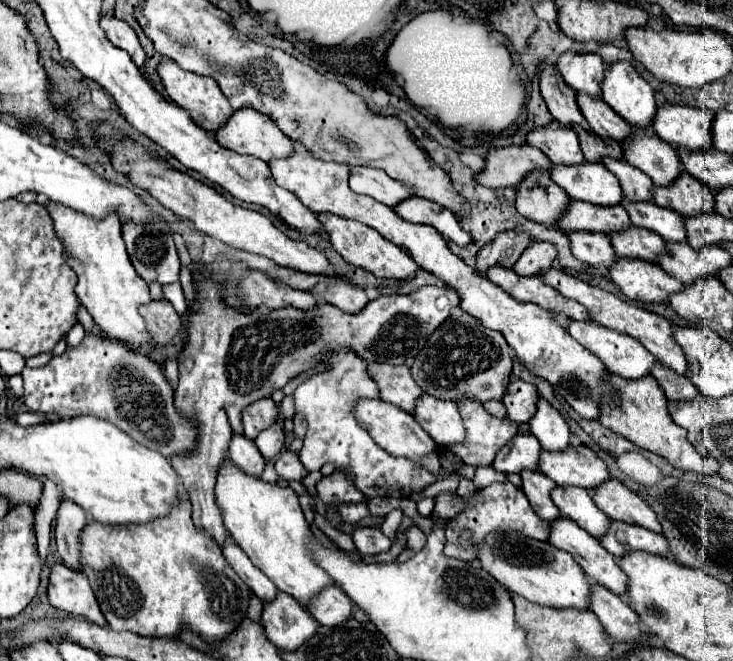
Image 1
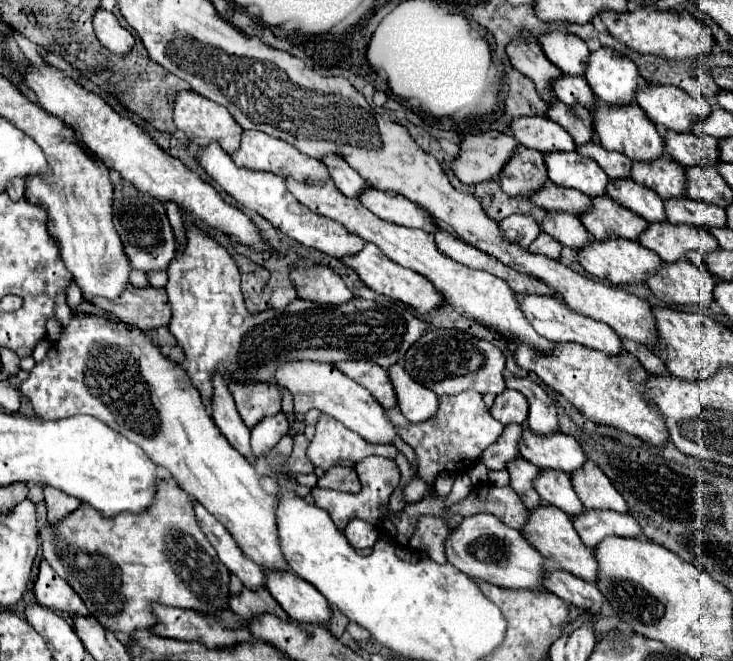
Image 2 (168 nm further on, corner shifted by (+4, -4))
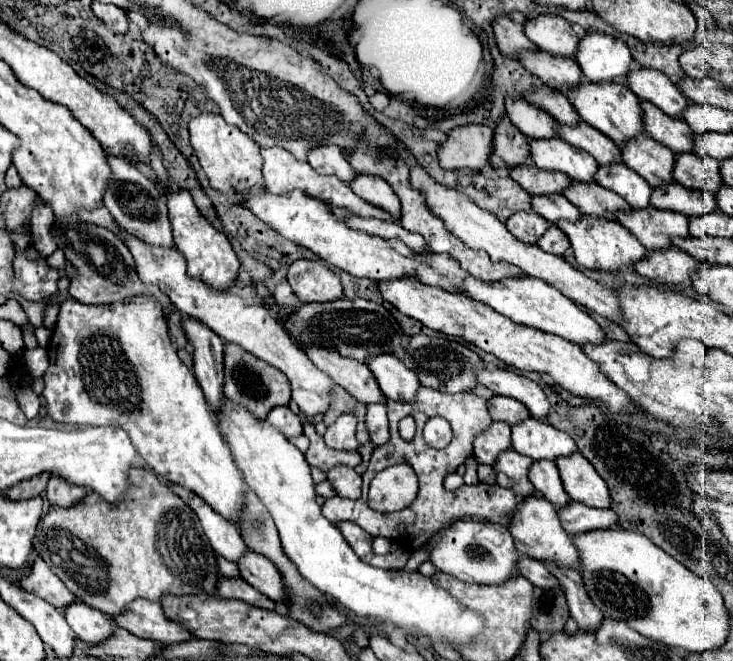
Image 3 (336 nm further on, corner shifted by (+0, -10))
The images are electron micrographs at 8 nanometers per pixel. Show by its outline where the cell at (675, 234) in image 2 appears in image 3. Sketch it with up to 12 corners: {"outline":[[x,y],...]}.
{"outline":[[633,211],[621,225],[649,251],[689,237],[689,219],[673,211]]}

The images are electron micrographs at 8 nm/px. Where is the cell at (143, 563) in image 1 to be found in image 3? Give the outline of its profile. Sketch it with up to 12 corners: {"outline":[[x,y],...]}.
{"outline":[[155,473],[51,507],[33,547],[111,619],[217,595],[197,515]]}

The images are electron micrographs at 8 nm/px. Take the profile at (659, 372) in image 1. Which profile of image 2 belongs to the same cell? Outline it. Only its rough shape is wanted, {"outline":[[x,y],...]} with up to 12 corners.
{"outline":[[623,339],[647,373],[667,373],[663,361],[645,345]]}

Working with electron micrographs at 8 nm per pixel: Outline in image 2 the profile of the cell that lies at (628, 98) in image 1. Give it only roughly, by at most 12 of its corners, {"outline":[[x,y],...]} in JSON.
{"outline":[[609,47],[589,55],[585,79],[609,105],[635,101],[637,65]]}

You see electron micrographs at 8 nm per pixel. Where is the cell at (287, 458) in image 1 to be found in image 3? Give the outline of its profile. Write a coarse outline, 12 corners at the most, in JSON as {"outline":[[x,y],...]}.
{"outline":[[311,423],[303,433],[311,445],[305,459],[311,467],[329,471],[339,465],[355,467],[359,453],[333,451]]}

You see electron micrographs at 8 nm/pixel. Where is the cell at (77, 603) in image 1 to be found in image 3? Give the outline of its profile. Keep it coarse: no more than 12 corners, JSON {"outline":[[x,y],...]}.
{"outline":[[35,559],[21,587],[57,609],[75,603],[49,565]]}

